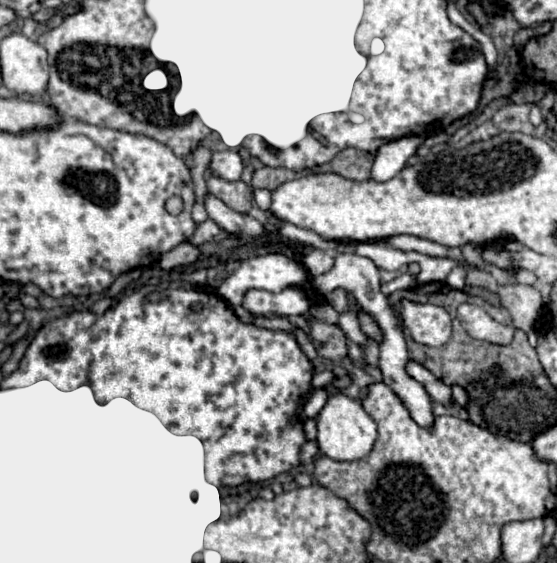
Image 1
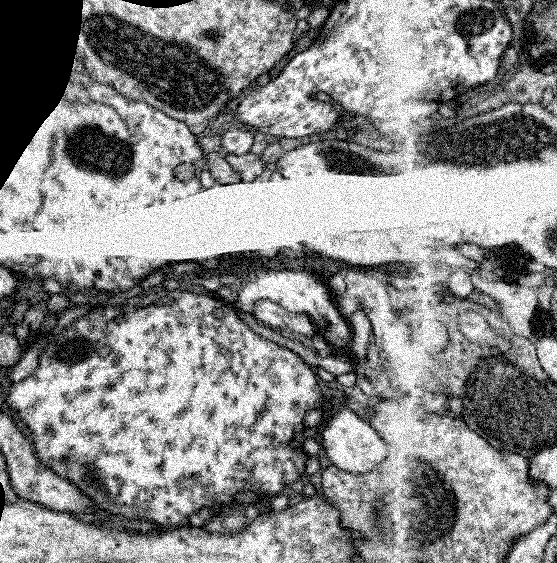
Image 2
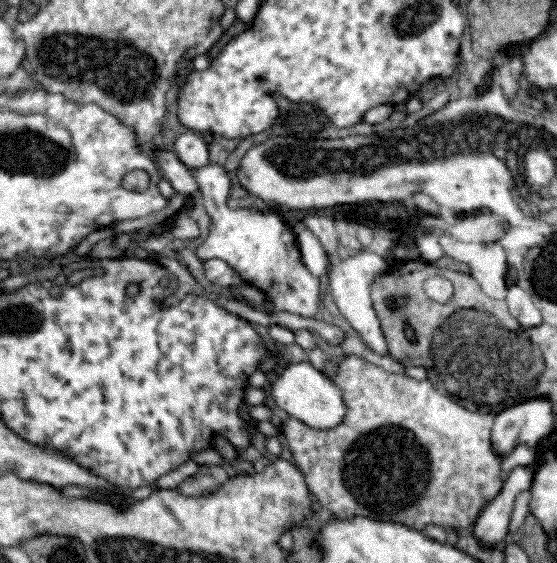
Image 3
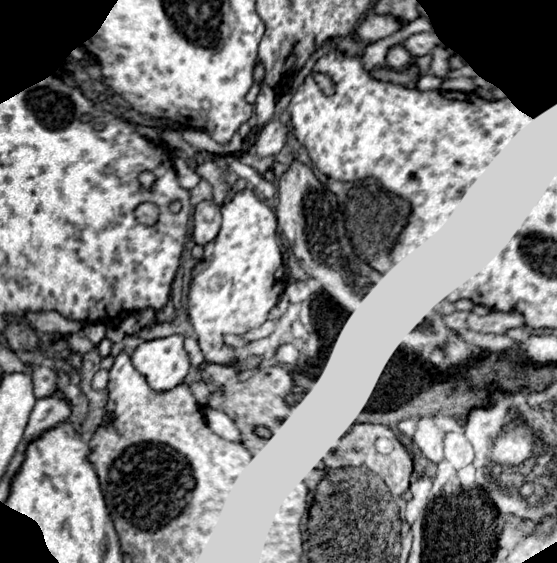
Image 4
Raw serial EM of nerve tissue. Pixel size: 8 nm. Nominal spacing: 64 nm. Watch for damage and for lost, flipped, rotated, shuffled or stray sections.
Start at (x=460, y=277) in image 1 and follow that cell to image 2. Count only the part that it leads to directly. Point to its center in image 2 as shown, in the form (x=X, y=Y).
(x=460, y=285)

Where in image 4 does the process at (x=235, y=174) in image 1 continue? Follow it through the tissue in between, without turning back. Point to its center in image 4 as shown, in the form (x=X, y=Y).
(x=273, y=137)

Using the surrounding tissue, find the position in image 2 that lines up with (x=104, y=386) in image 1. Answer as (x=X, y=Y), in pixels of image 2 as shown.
(x=122, y=386)

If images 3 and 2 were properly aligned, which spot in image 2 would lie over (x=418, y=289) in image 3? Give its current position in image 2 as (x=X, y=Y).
(x=450, y=324)

